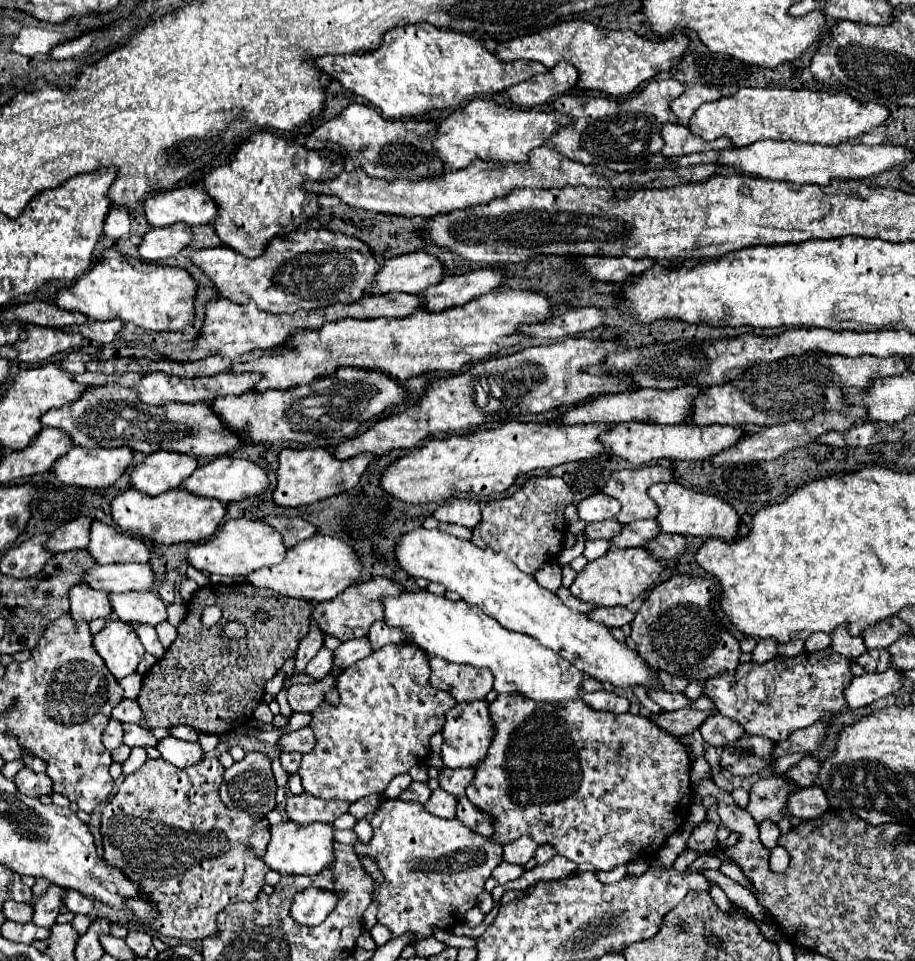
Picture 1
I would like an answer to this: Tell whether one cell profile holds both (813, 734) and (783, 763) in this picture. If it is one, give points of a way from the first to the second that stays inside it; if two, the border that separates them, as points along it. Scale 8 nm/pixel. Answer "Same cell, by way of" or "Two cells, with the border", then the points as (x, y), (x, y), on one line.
Two cells, with the border (773, 762), (787, 754), (803, 752), (804, 754), (808, 755)

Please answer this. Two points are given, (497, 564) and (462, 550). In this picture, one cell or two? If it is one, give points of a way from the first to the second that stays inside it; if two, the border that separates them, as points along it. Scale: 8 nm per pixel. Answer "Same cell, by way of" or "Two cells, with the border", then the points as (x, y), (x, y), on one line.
Same cell, by way of (478, 567)

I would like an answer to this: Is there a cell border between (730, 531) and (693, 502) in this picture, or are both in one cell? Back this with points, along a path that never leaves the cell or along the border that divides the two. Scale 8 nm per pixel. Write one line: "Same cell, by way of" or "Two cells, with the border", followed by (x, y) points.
Same cell, by way of (716, 531)

